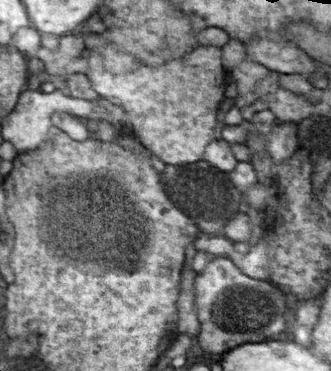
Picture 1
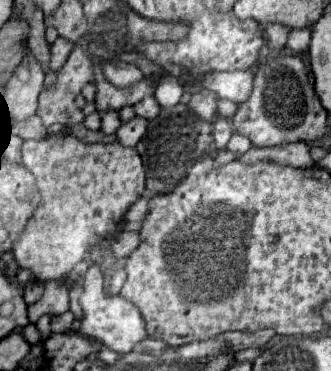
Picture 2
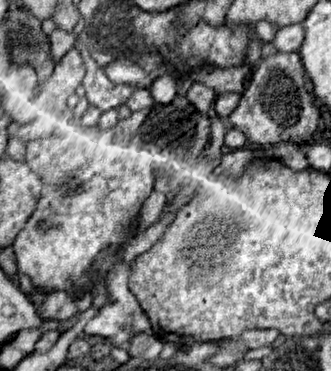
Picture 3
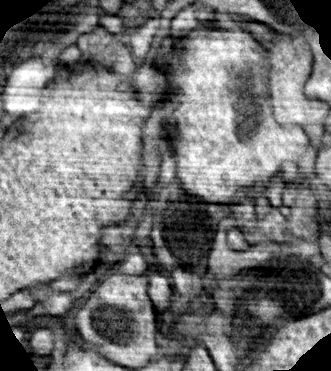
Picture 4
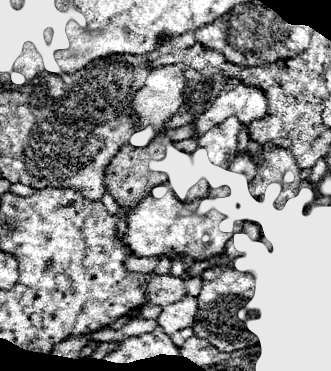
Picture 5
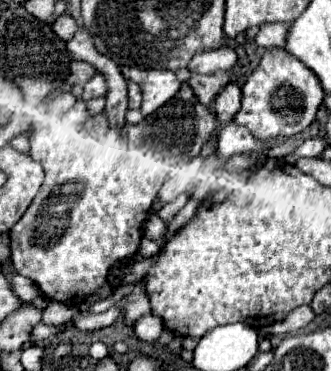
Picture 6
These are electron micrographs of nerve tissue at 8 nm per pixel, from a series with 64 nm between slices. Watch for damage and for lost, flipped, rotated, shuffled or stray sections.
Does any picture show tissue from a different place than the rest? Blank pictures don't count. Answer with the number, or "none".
5

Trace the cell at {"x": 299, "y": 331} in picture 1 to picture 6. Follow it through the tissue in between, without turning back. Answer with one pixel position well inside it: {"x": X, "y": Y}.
{"x": 272, "y": 36}

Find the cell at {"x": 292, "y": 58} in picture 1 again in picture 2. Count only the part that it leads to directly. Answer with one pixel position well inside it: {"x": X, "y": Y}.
{"x": 21, "y": 93}

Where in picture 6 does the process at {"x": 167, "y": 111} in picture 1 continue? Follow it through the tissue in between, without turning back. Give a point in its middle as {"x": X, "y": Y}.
{"x": 89, "y": 216}

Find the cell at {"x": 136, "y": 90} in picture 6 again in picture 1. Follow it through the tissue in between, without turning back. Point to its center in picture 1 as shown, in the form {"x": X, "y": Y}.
{"x": 242, "y": 176}

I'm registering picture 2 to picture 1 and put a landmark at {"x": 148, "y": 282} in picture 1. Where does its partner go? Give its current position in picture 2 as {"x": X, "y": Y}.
{"x": 263, "y": 195}

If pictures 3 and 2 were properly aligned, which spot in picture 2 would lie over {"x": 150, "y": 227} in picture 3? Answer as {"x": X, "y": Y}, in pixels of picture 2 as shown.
{"x": 145, "y": 224}

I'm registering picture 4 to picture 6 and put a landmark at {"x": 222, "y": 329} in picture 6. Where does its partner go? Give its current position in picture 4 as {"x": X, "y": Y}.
{"x": 42, "y": 102}

